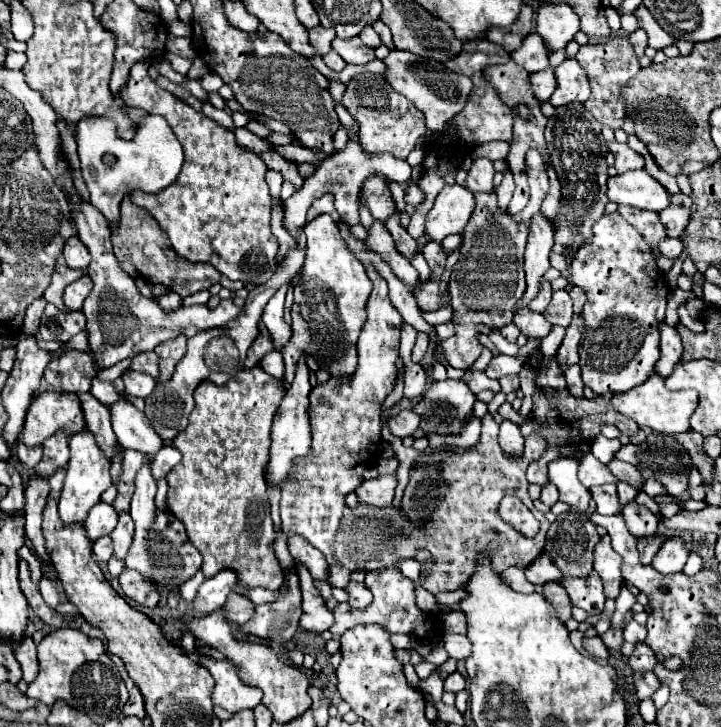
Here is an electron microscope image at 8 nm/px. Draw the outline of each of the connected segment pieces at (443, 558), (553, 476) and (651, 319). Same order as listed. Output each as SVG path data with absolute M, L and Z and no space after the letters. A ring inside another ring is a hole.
M490 414L482 418L482 434L478 444L468 452L454 452L448 448L436 448L432 454L444 454L452 452L450 458L438 460L436 468L442 474L442 482L446 484L448 492L444 494L438 508L430 514L426 524L414 526L406 514L402 512L402 506L362 506L356 504L356 508L344 508L344 526L340 526L340 534L336 534L336 542L332 546L332 552L336 554L336 562L340 562L350 572L370 572L370 570L382 570L382 568L398 568L402 560L414 558L418 550L428 550L434 558L434 578L432 578L432 596L446 592L446 590L458 590L468 578L472 578L472 570L476 570L476 562L480 554L488 554L492 568L496 574L502 574L510 566L526 568L530 566L544 550L546 532L550 528L550 522L544 518L540 510L534 508L530 496L528 496L528 480L526 480L526 468L528 462L524 456L520 460L508 460L498 444L498 424ZM518 492L518 498L530 508L530 512L540 520L542 528L540 534L534 538L526 538L518 534L512 526L502 522L498 516L498 504L506 494Z
M560 458L548 464L550 482L556 484L560 492L560 500L572 506L576 512L586 512L590 504L590 492L580 484L578 476L578 460Z
M604 214L600 218L600 222L596 222L594 226L594 238L592 242L584 244L576 256L572 258L570 262L570 284L576 284L584 290L584 294L588 296L584 308L582 308L582 316L584 316L584 322L586 322L586 338L582 338L580 342L580 368L582 368L582 380L586 386L590 388L598 388L598 396L606 394L606 392L612 392L612 394L620 394L620 392L628 392L632 390L634 386L640 386L644 384L656 370L654 370L654 364L656 364L656 358L660 358L660 332L658 332L658 324L664 322L664 310L666 310L666 290L662 290L662 274L656 266L656 254L648 248L648 244L644 242L644 238L618 214Z

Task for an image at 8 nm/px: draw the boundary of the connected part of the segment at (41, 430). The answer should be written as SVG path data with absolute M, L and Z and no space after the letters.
M44 392L36 396L28 408L20 442L26 446L42 446L44 440L56 432L72 436L84 428L86 420L76 394Z

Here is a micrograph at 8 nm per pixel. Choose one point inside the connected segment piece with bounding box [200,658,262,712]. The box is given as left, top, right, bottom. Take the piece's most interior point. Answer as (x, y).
(230, 692)

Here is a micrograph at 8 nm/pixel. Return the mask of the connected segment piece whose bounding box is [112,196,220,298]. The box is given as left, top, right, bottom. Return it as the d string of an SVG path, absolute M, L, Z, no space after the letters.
M124 196L120 204L120 214L122 214L120 228L116 230L116 234L112 234L114 254L122 262L132 262L148 284L168 286L170 290L176 290L176 294L186 298L194 292L208 290L212 284L220 282L220 272L214 266L192 264L178 258L172 246L168 246L168 236L160 230L160 226L156 226L156 220L144 208L132 204L130 196Z

